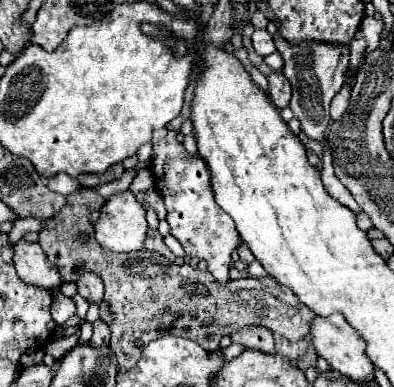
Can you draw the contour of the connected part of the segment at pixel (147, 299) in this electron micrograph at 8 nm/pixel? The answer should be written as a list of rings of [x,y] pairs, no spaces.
[[[81,186],[77,192],[67,196],[67,206],[61,208],[53,218],[47,220],[45,228],[39,232],[39,244],[45,250],[47,258],[57,264],[65,282],[75,282],[77,276],[85,270],[95,272],[105,282],[105,296],[101,300],[101,320],[111,326],[111,348],[119,360],[119,370],[131,370],[141,356],[143,348],[153,340],[165,334],[175,334],[183,338],[191,338],[201,344],[205,350],[219,350],[219,342],[223,336],[231,336],[245,326],[267,326],[273,334],[281,334],[287,340],[301,340],[309,334],[309,322],[315,316],[307,306],[297,302],[297,296],[289,288],[269,288],[257,278],[231,280],[227,286],[219,286],[213,276],[205,270],[189,266],[187,262],[175,264],[161,256],[159,252],[139,250],[139,252],[113,252],[105,250],[95,236],[91,234],[89,214],[93,212],[93,204],[103,204],[105,198],[97,194],[93,188]]]

